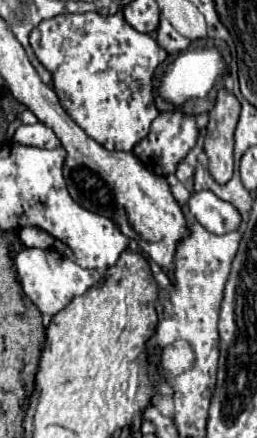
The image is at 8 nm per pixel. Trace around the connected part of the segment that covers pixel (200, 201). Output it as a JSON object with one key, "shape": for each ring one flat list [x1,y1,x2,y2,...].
{"shape":[[211,190,195,192,189,198,189,210,193,218,213,234,233,232,241,224,239,210,233,204,217,198]]}

